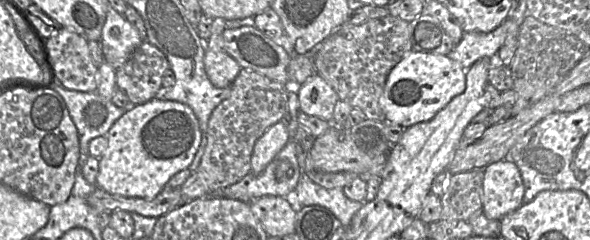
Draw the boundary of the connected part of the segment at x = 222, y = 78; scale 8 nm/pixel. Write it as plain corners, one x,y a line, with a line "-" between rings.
214,18
210,38
202,39
205,72
212,85
217,88
230,87
242,69
224,48
224,30
224,19

